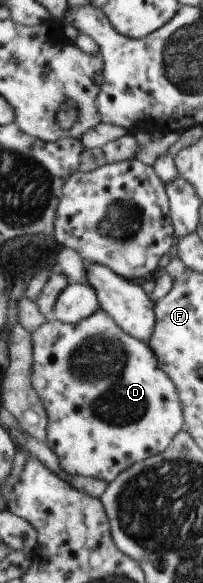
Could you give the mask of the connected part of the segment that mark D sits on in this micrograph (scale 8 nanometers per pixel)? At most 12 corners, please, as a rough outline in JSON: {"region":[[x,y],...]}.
{"region":[[103,307],[33,333],[47,442],[112,483],[187,427],[176,382]]}

